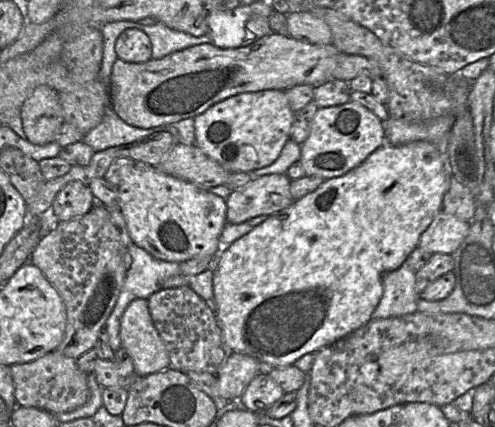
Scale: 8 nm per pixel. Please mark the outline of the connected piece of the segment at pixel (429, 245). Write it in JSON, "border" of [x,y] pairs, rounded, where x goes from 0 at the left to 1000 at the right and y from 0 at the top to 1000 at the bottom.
{"border":[[[891,492],[851,548],[842,578],[871,595],[915,595],[945,550],[952,525]]]}

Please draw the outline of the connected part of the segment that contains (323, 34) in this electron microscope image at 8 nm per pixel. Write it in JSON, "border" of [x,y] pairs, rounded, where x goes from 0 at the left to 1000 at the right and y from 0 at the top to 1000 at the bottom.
{"border":[[[594,28],[578,33],[584,84],[596,94],[632,103],[663,105],[671,101],[665,61],[626,28]]]}

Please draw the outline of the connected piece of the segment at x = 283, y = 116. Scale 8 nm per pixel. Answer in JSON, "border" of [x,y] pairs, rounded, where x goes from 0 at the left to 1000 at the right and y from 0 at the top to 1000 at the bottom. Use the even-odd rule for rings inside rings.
{"border":[[[574,213],[497,215],[428,246],[412,265],[392,274],[394,340],[465,405],[511,403],[517,396],[547,386],[560,375],[580,330],[588,326],[588,302],[598,274]]]}

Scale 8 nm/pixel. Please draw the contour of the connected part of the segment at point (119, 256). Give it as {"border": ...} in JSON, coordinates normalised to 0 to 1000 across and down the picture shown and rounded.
{"border":[[[198,475],[170,506],[137,520],[119,520],[115,532],[87,553],[65,590],[67,616],[119,684],[133,721],[129,789],[115,813],[127,831],[156,841],[198,803],[204,773],[222,740],[251,667],[267,604],[257,578],[242,567],[236,536],[224,520],[218,487]]]}

